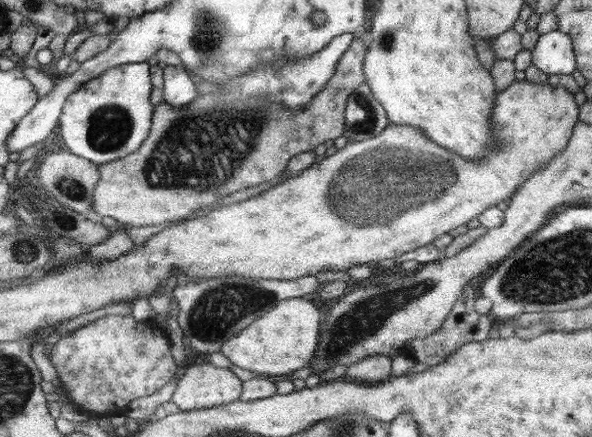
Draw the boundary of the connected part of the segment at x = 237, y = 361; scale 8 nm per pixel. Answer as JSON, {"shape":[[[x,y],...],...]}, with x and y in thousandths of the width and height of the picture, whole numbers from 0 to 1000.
{"shape":[[[524,680],[488,682],[470,691],[456,714],[432,728],[402,767],[383,776],[372,805],[392,833],[438,860],[486,858],[520,838],[537,792],[542,735],[541,712]]]}

